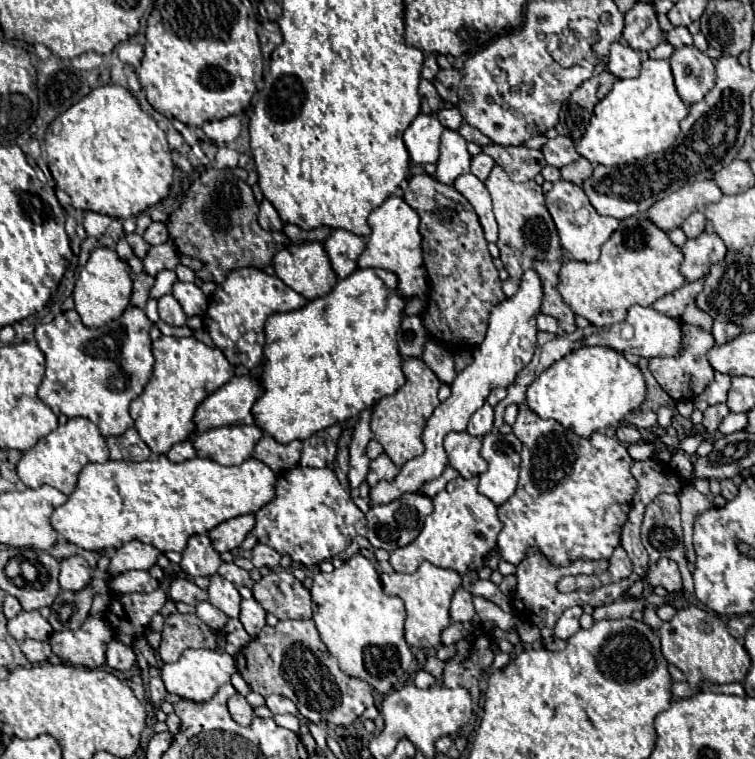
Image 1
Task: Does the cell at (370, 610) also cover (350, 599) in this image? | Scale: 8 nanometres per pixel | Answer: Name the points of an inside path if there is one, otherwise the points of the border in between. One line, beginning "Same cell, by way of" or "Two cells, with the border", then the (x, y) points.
Same cell, by way of (359, 606)

